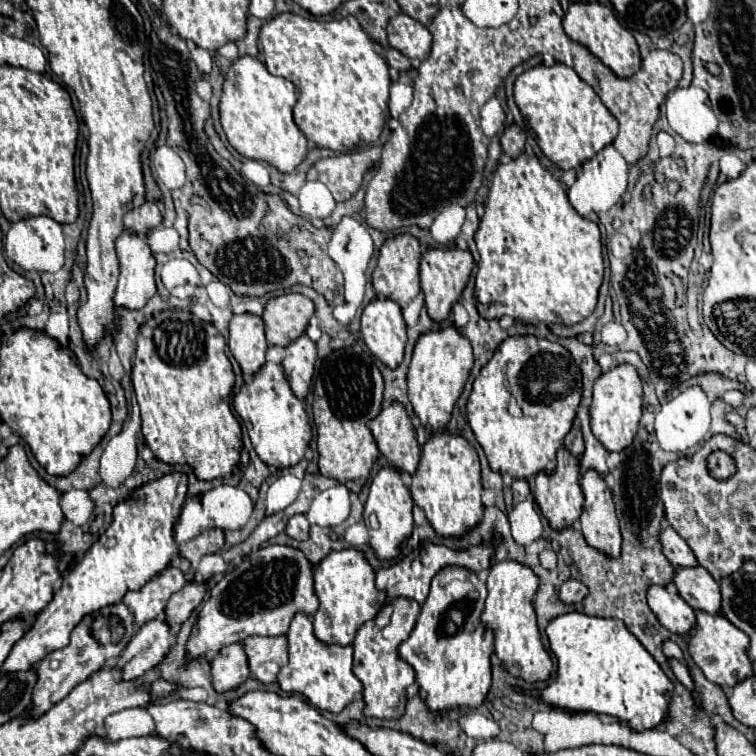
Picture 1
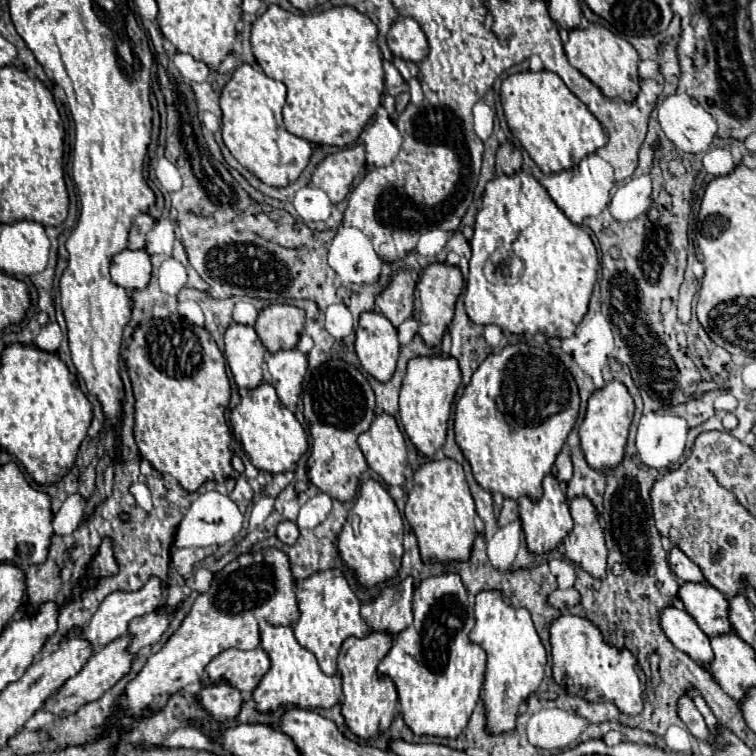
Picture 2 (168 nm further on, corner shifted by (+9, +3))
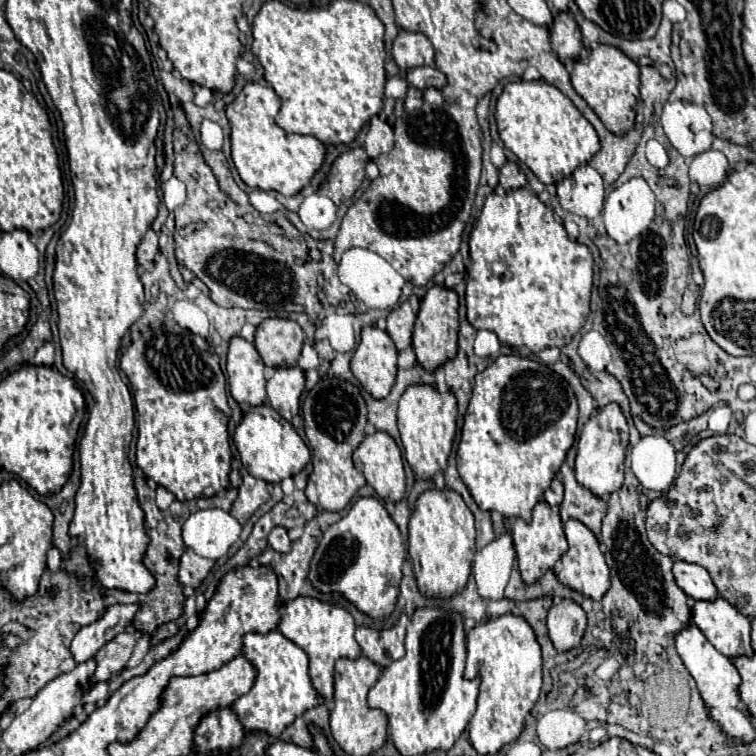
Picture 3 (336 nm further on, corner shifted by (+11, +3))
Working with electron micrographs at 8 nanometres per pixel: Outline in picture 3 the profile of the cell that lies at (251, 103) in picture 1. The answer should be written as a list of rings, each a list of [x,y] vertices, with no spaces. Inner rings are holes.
[[[247,82],[243,90],[227,104],[225,112],[231,124],[231,156],[241,180],[259,190],[275,190],[283,196],[297,194],[309,184],[325,158],[323,144],[313,136],[289,134],[275,124],[281,100],[269,84]]]

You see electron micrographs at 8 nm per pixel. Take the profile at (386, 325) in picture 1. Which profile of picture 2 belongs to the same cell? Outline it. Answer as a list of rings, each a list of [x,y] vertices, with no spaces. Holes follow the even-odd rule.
[[[365,312],[359,318],[355,352],[361,368],[377,382],[387,382],[397,366],[399,340],[395,326],[379,312]]]

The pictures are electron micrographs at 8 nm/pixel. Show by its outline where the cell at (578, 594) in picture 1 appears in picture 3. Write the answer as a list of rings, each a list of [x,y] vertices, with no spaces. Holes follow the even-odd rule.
[[[563,598],[549,608],[547,628],[549,628],[549,638],[553,640],[557,650],[563,652],[575,648],[585,632],[585,626],[587,626],[587,616],[583,608],[571,598]]]

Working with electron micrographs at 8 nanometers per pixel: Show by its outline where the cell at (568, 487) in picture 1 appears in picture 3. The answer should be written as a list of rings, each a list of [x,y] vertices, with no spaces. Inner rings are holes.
[[[539,502],[533,508],[533,520],[531,522],[525,522],[523,518],[513,518],[511,526],[513,526],[513,542],[515,542],[515,550],[517,550],[517,562],[519,562],[521,578],[525,584],[531,584],[545,570],[553,568],[555,562],[561,558],[561,554],[567,548],[559,510],[547,502]]]

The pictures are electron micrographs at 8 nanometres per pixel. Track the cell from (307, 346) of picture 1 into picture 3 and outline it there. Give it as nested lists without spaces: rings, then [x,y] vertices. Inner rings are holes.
[[[277,366],[267,382],[267,398],[271,406],[291,420],[299,412],[299,398],[305,388],[305,374],[299,366]]]

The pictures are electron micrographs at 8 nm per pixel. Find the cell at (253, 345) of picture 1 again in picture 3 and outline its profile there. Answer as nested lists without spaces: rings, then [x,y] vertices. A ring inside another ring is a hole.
[[[233,336],[227,352],[227,374],[231,396],[241,406],[257,406],[267,400],[265,368],[253,342]]]

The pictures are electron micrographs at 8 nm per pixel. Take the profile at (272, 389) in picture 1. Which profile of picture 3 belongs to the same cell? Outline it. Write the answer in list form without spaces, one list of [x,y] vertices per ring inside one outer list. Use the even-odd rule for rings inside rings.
[[[259,404],[259,406],[249,406],[247,412],[243,414],[243,420],[237,424],[233,442],[239,450],[241,462],[249,470],[251,476],[257,476],[265,482],[277,484],[289,476],[295,476],[301,468],[311,458],[311,452],[307,444],[301,440],[301,436],[295,432],[291,422],[281,418],[271,404]]]

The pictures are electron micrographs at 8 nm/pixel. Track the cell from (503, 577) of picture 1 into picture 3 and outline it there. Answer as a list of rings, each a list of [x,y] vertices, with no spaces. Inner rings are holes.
[[[503,614],[489,622],[477,622],[467,634],[467,668],[465,676],[481,676],[477,710],[469,722],[469,742],[479,754],[497,754],[505,744],[519,738],[523,730],[523,718],[533,708],[541,690],[541,648],[537,636],[523,616]]]

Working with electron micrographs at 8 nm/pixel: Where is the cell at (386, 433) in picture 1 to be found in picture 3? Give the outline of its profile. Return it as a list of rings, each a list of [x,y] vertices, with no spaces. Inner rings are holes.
[[[377,430],[357,446],[353,452],[355,466],[365,474],[367,482],[383,500],[399,502],[405,496],[405,468],[397,442]]]

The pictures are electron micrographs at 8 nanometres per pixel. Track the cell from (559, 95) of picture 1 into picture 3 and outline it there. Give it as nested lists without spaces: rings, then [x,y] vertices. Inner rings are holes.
[[[545,80],[505,84],[497,98],[497,128],[505,146],[525,162],[543,184],[557,184],[577,166],[589,162],[601,148],[595,128],[577,106]]]

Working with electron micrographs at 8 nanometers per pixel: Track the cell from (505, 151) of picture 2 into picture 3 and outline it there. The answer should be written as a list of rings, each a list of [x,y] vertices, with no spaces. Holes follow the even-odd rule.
[[[505,162],[501,168],[499,168],[499,184],[505,188],[505,190],[513,190],[513,188],[521,188],[527,184],[525,180],[525,174],[521,172],[521,168],[515,164],[515,162]]]

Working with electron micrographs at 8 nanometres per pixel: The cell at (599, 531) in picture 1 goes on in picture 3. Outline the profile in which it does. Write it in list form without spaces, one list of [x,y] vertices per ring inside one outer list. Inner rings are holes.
[[[569,518],[565,524],[565,536],[569,542],[569,550],[561,556],[559,562],[559,570],[557,576],[563,584],[567,584],[573,590],[583,592],[585,596],[593,598],[593,600],[601,600],[601,596],[609,590],[609,568],[605,564],[605,556],[599,548],[599,540],[595,538],[595,534],[577,518]]]

